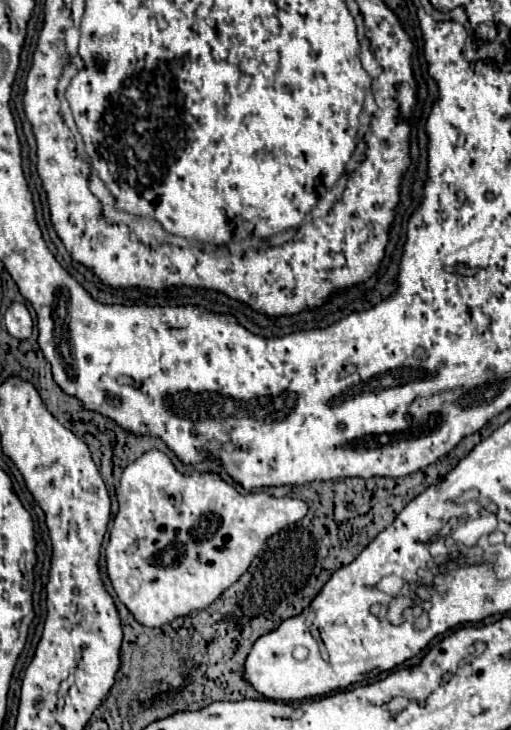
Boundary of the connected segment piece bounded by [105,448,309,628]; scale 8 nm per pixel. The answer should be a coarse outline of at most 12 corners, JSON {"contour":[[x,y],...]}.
{"contour":[[123,470],[105,548],[147,628],[207,608],[309,506]]}

